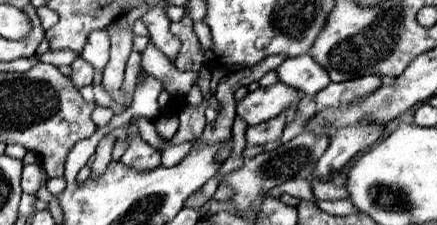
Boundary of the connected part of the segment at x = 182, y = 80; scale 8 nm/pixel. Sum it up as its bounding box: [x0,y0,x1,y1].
[142,43,199,96]

